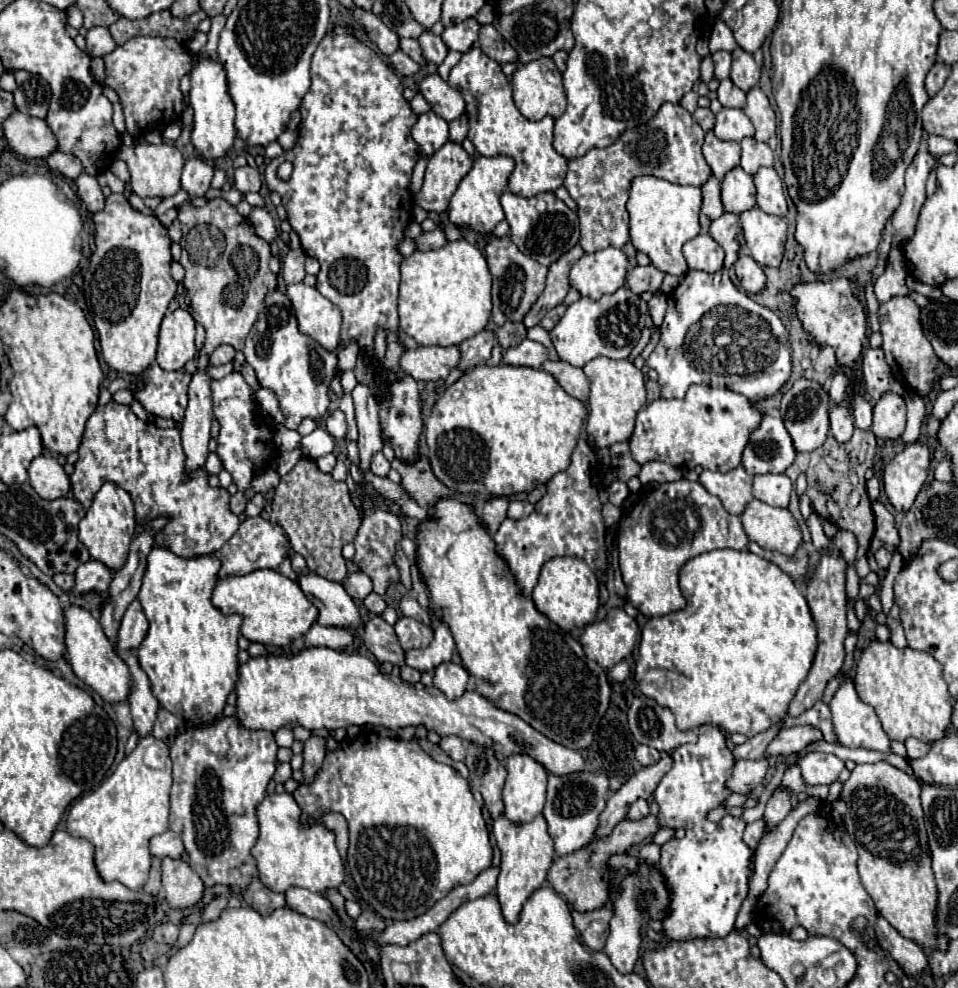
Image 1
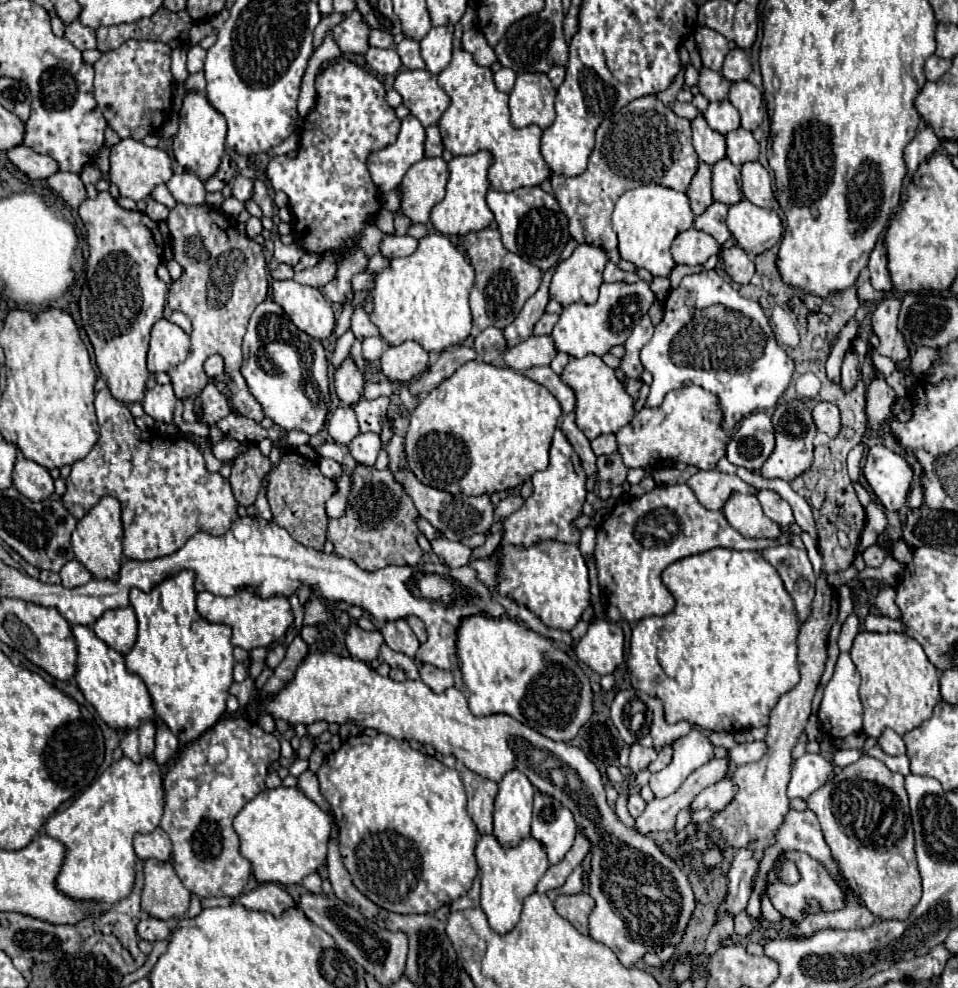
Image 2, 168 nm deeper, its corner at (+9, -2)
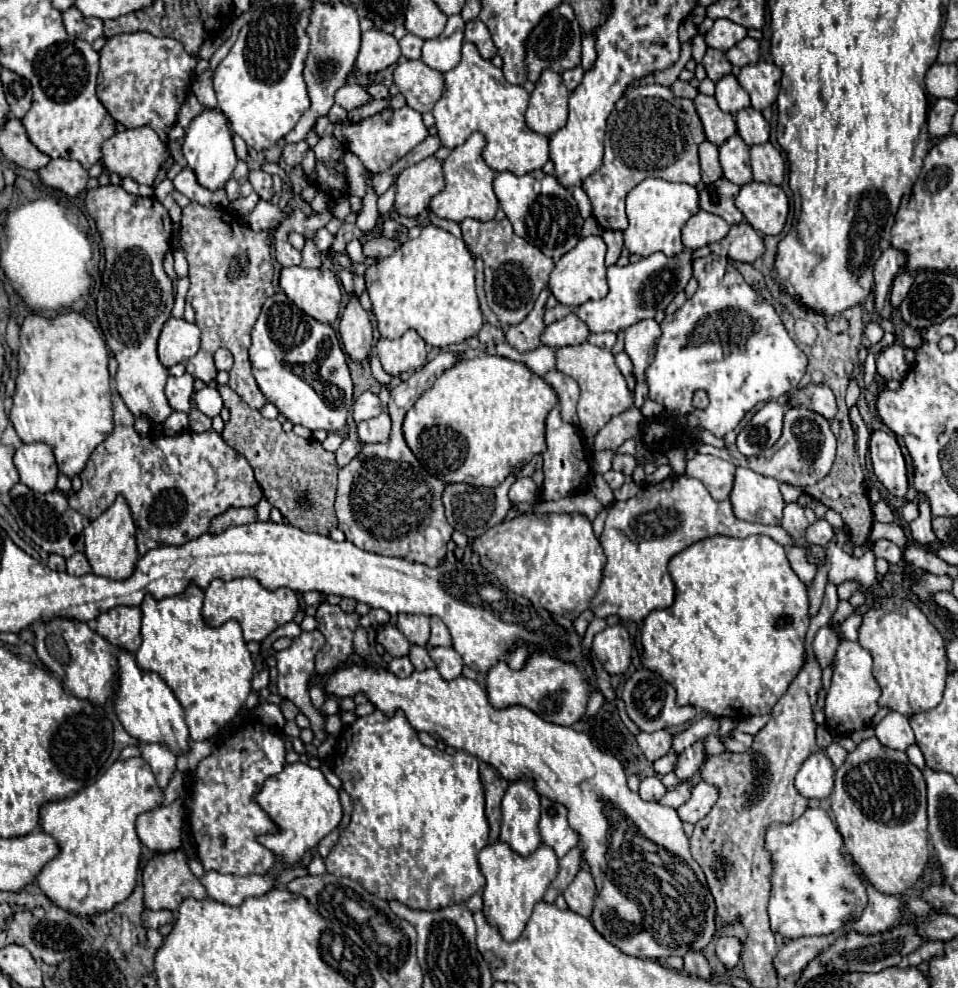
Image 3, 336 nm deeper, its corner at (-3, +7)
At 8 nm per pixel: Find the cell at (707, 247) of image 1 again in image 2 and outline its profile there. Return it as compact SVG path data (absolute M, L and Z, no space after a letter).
M689 228L677 234L677 238L671 244L671 254L675 264L697 266L697 264L705 264L709 256L719 252L719 248L721 246L717 244L717 240L713 240L713 236L697 228Z

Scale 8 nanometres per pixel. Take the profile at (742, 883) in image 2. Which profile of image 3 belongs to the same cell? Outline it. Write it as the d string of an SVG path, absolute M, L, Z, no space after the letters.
M723 935L717 939L717 957L727 969L733 969L739 963L741 953L741 941L733 935Z

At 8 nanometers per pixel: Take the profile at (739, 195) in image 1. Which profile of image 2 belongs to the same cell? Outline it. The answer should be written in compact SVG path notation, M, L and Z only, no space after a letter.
M721 158L717 164L713 164L713 198L727 206L743 198L741 172L729 158Z

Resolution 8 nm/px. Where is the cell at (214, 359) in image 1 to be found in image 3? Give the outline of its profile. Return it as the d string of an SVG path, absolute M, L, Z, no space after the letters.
M219 349L215 353L215 365L219 371L229 371L233 367L233 355L229 349Z

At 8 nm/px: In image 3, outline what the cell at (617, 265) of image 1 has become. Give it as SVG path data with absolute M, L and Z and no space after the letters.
M591 235L581 239L569 253L565 253L555 269L551 271L551 279L549 279L549 287L551 293L557 297L559 303L569 305L569 307L577 307L589 299L603 299L609 291L607 287L607 279L605 279L605 241L601 235Z

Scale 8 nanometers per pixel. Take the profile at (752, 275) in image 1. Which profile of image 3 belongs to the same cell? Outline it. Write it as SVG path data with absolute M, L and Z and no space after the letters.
M743 221L739 225L733 225L729 235L721 241L693 251L692 259L706 257L711 253L727 255L729 259L741 261L741 263L753 263L765 253L763 235L755 231L753 227L749 227L749 223Z

